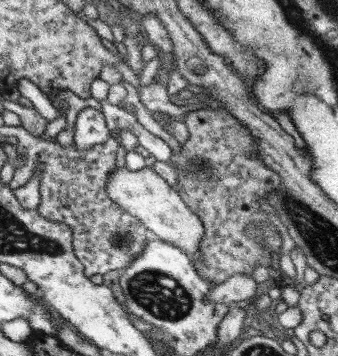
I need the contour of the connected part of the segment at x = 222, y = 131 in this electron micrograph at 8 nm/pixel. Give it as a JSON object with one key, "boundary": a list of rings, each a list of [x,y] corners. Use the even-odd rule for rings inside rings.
{"boundary":[[[224,109],[192,110],[185,114],[188,139],[178,152],[170,153],[170,166],[176,166],[176,191],[184,204],[195,213],[202,226],[204,237],[200,241],[200,259],[190,259],[194,268],[212,287],[239,273],[250,274],[254,267],[276,267],[274,257],[257,239],[244,235],[248,223],[270,222],[260,209],[258,199],[266,199],[268,192],[280,187],[280,177],[256,157],[252,135]]]}

